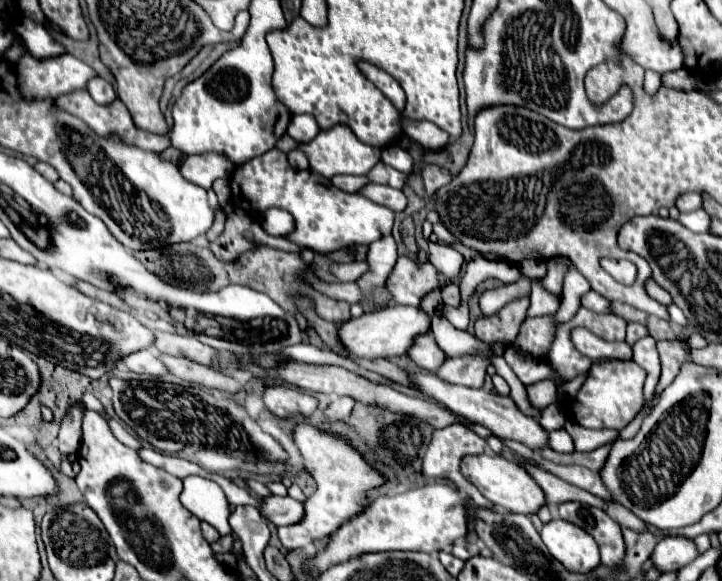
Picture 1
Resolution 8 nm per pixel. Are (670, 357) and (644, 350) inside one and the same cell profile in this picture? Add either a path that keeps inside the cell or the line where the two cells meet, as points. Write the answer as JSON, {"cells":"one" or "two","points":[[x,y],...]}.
{"cells":"two","points":[[647,402],[653,399],[661,373],[660,356],[656,347],[656,342]]}

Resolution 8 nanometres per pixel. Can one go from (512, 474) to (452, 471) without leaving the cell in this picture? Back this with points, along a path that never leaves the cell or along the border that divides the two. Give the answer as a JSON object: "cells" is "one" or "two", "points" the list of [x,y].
{"cells":"two","points":[[488,452],[470,454],[464,457],[461,460],[460,467],[465,478],[472,481],[478,488],[478,491],[489,502],[498,507],[499,510]]}

